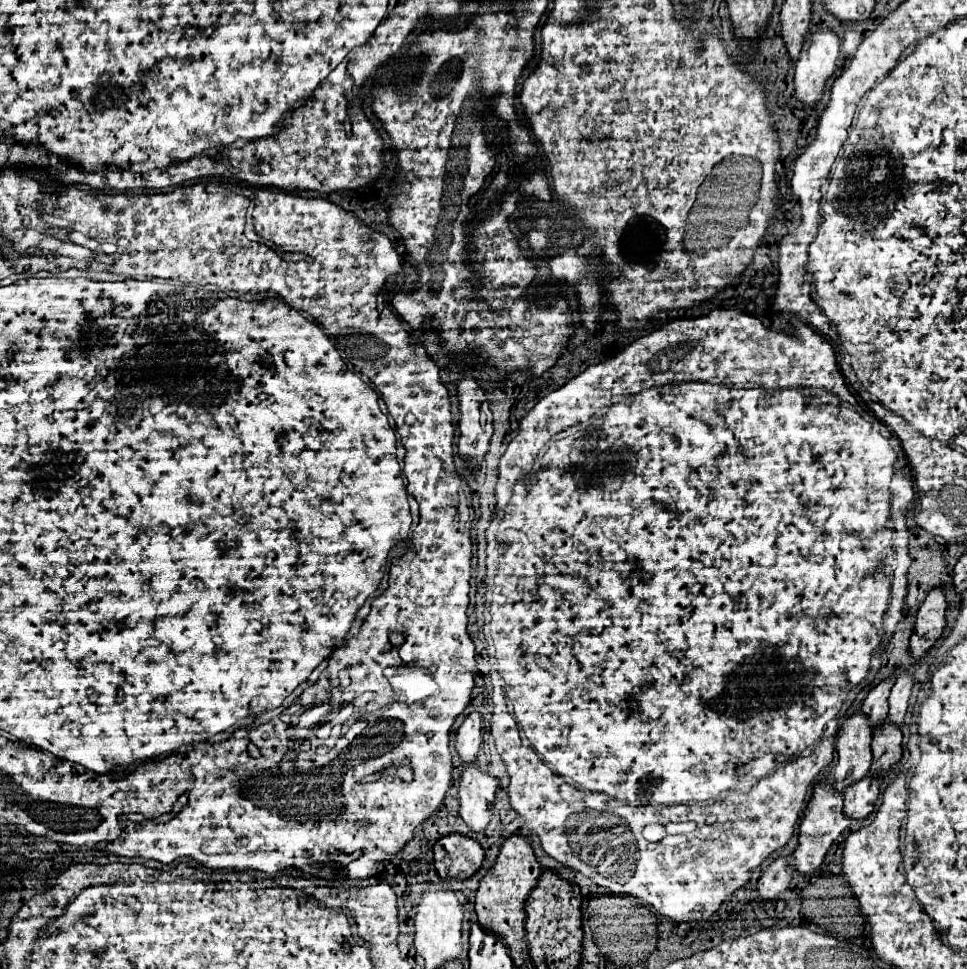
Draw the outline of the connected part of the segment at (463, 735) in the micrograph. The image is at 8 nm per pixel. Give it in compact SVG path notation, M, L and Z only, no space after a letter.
M473 711L471 715L465 717L463 725L457 731L455 749L461 755L461 759L467 761L467 763L471 763L475 759L475 755L479 753L479 747L481 747L481 727L483 727L481 713Z

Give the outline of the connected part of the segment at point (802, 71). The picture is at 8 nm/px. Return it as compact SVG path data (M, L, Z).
M819 29L803 43L799 59L795 61L795 93L811 105L823 97L825 81L835 73L841 39L831 29Z

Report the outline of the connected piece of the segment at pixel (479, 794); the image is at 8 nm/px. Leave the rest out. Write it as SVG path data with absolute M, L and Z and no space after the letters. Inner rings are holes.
M469 765L459 783L459 815L471 831L485 831L495 801L499 779L483 773L479 767Z

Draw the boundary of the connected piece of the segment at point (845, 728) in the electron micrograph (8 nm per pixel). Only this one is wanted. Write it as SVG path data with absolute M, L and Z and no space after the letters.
M853 713L843 721L837 735L839 761L833 769L835 781L839 781L839 791L861 779L861 775L871 769L871 741L871 721L865 713Z

